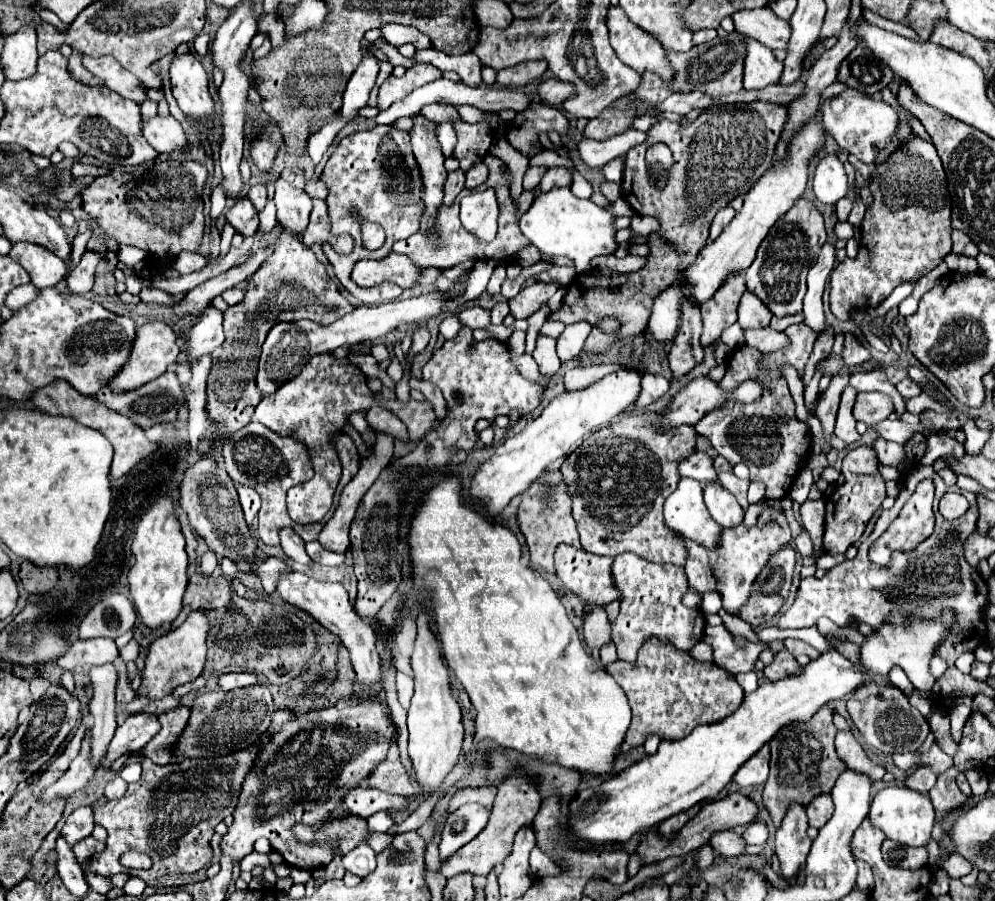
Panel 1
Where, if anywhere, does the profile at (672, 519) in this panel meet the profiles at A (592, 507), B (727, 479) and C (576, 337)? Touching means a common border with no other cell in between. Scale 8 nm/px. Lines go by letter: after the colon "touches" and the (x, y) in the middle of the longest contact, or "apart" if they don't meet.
A: touches (663, 511)
B: apart
C: apart

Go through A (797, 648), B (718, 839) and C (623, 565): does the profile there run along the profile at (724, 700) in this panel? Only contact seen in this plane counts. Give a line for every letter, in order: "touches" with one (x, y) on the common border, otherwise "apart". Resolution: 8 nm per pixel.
A: apart
B: apart
C: touches (647, 640)

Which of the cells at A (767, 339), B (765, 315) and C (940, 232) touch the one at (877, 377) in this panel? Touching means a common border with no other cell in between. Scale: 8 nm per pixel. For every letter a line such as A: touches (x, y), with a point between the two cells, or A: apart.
A: apart
B: apart
C: apart

